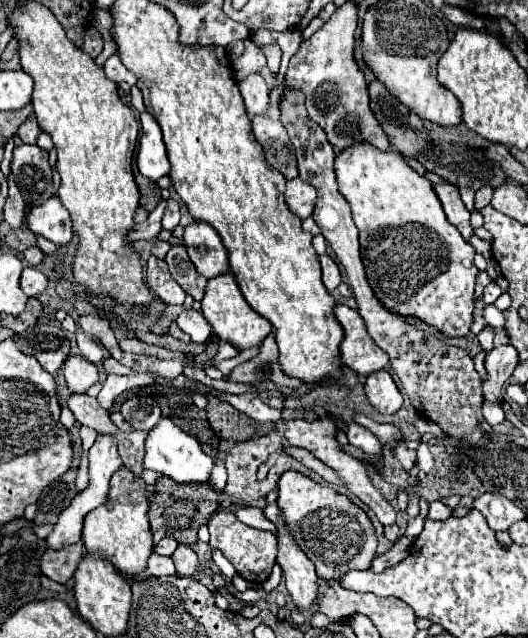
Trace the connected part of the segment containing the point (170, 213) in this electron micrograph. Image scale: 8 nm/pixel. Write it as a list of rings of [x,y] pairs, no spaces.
[[[169,200],[167,202],[167,208],[165,208],[165,216],[163,216],[163,228],[165,230],[173,230],[177,224],[179,224],[179,202],[175,200]]]

